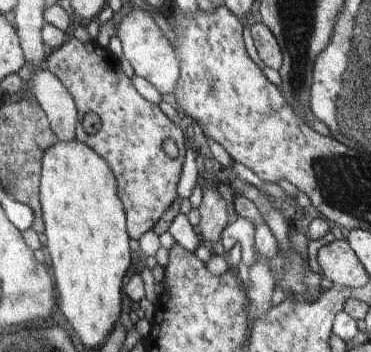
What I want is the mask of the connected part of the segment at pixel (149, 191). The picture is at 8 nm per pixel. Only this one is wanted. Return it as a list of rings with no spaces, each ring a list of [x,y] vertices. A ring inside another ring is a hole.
[[[68,37],[68,41],[46,56],[45,69],[57,77],[72,96],[78,110],[76,140],[88,145],[108,163],[126,213],[128,237],[138,241],[158,223],[177,197],[176,185],[188,148],[186,126],[176,125],[158,104],[144,99],[122,70],[120,60],[109,49],[95,42],[82,43],[79,39]],[[86,113],[98,115],[102,122],[100,131],[94,135],[86,133],[82,126]],[[166,139],[176,143],[179,151],[176,159],[164,152],[162,145]]]

